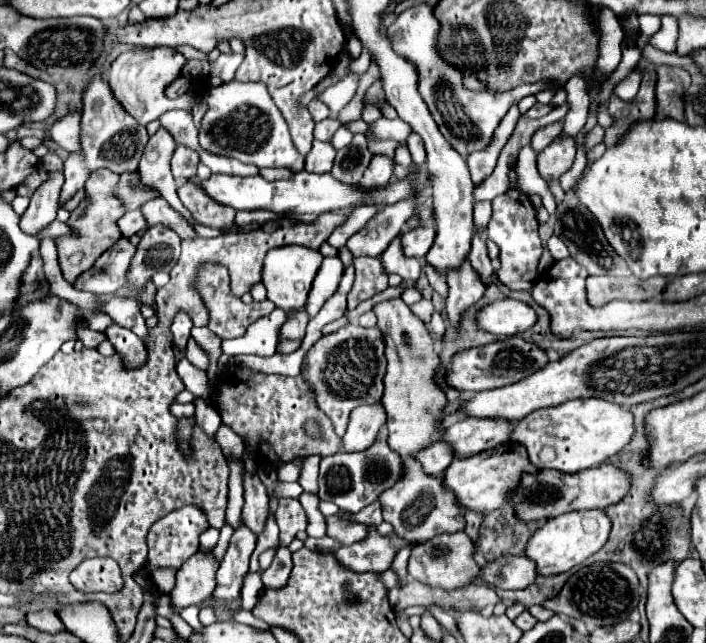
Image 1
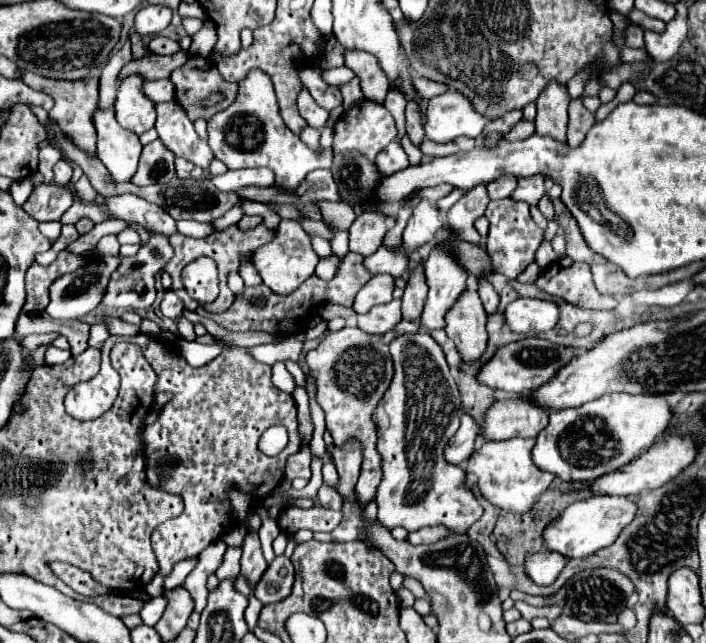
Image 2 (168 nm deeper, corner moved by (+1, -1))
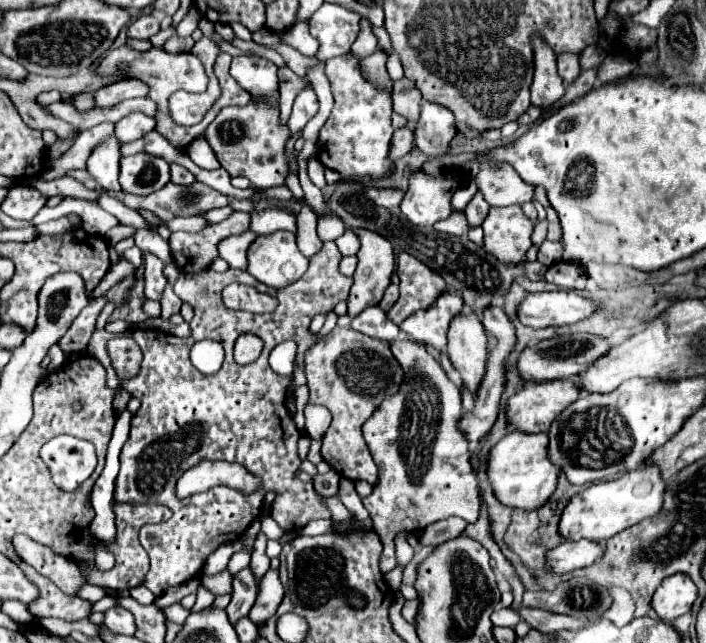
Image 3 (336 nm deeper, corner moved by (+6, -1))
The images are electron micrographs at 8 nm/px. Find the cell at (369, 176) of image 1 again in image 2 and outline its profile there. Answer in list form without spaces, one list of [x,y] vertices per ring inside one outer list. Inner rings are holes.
[[[391,142],[391,146],[387,146],[377,156],[375,164],[377,164],[377,168],[379,168],[381,174],[389,176],[389,174],[395,174],[395,172],[407,168],[409,166],[409,158],[407,158],[407,154],[405,154],[405,150],[401,148],[399,142]]]

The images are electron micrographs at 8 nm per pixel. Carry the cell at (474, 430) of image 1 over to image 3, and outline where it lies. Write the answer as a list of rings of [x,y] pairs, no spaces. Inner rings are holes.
[[[558,380],[558,382],[534,382],[526,384],[526,388],[518,390],[514,396],[508,398],[506,402],[506,418],[508,426],[512,426],[518,432],[544,432],[548,430],[550,422],[558,418],[558,414],[578,398],[580,390],[574,380]]]

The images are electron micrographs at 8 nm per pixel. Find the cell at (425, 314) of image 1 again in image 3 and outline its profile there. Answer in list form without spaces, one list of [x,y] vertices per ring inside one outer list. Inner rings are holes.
[[[334,328],[322,342],[306,350],[304,374],[310,388],[310,402],[322,404],[332,412],[332,426],[322,438],[324,460],[348,480],[364,480],[374,484],[378,468],[370,458],[362,438],[362,424],[372,416],[380,402],[398,392],[402,368],[390,352],[390,344],[358,334],[350,328]]]

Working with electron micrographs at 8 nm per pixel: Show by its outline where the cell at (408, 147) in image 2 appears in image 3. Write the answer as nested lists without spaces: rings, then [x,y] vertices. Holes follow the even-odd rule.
[[[376,50],[372,56],[364,58],[360,62],[360,72],[378,90],[392,94],[392,80],[390,80],[390,76],[386,72],[386,54],[384,52]]]

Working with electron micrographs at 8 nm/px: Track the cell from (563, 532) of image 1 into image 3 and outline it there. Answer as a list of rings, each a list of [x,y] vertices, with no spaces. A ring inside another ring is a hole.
[[[656,468],[632,470],[614,482],[600,482],[584,492],[572,496],[568,506],[564,508],[558,524],[558,534],[564,540],[590,540],[590,542],[604,542],[614,534],[638,524],[642,518],[650,518],[658,514],[662,506],[662,492],[664,482]]]

